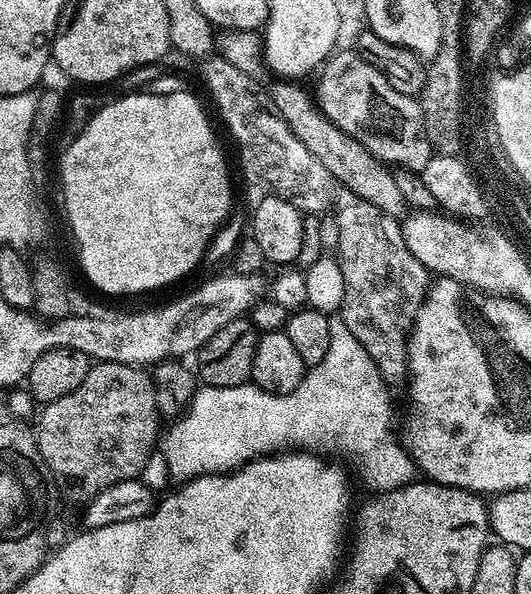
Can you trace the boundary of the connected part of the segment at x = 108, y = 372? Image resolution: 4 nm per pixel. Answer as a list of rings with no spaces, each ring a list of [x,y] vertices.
[[[97,362],[90,365],[87,376],[83,380],[83,384],[79,384],[79,388],[75,388],[75,392],[71,392],[67,396],[63,396],[59,400],[48,403],[44,407],[45,410],[41,414],[41,419],[35,425],[35,433],[37,443],[39,444],[39,452],[43,456],[43,460],[47,463],[50,470],[53,471],[56,481],[59,483],[60,489],[73,502],[84,503],[86,500],[95,497],[99,492],[103,492],[107,488],[111,488],[111,484],[119,484],[126,482],[128,478],[137,478],[141,471],[144,470],[147,460],[155,452],[156,444],[159,442],[159,430],[157,434],[157,422],[159,423],[159,415],[157,412],[157,400],[155,398],[156,386],[153,384],[150,371],[140,366],[129,366],[125,362]]]

